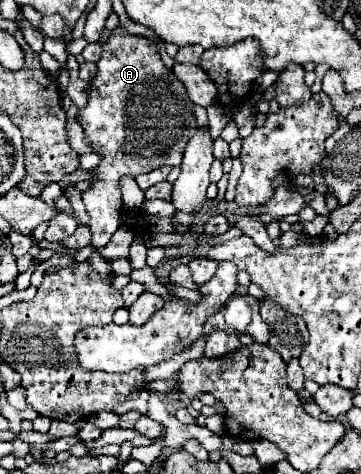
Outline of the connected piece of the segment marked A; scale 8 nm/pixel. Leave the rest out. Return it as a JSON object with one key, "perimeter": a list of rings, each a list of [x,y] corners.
{"perimeter":[[[117,26],[107,38],[107,42],[103,44],[103,54],[97,62],[97,76],[89,84],[89,100],[87,106],[81,110],[81,126],[85,130],[85,136],[89,144],[93,144],[99,154],[103,154],[103,162],[97,168],[93,168],[93,174],[97,176],[95,184],[87,192],[83,192],[83,202],[89,214],[89,228],[93,232],[93,242],[91,242],[93,250],[101,250],[121,226],[117,216],[117,210],[121,206],[121,192],[119,192],[121,176],[137,176],[143,172],[151,172],[163,164],[171,164],[171,166],[181,164],[183,148],[195,130],[195,116],[191,108],[193,102],[189,100],[185,86],[163,64],[155,46],[147,38],[133,36],[121,26]]]}

